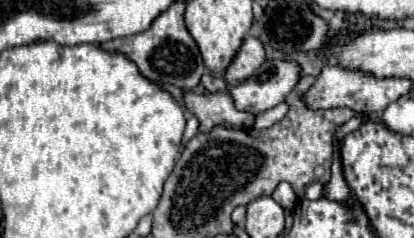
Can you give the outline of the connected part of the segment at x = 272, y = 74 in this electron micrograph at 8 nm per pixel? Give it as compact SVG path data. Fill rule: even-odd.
M268 59L248 81L232 87L238 109L262 113L286 99L300 79L300 65L286 59Z

